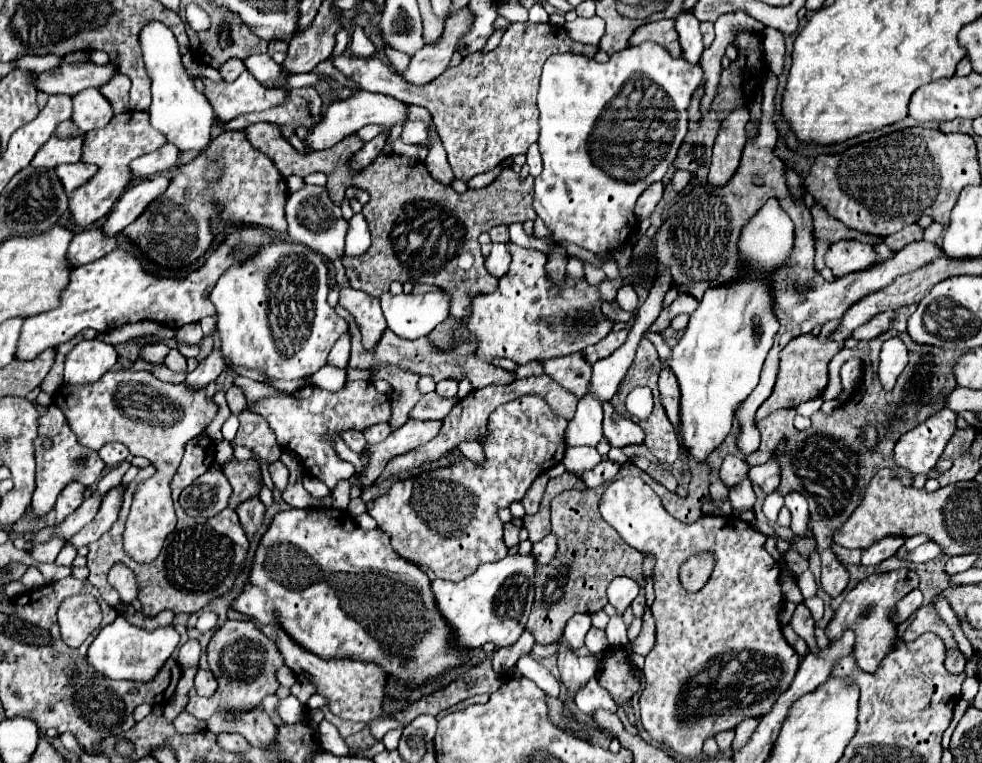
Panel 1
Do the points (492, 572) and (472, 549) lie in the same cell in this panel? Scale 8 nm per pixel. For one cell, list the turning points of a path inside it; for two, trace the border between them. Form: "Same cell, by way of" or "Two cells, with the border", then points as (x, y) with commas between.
Two cells, with the border (437, 578), (458, 582), (474, 573), (484, 563), (493, 563), (509, 555)

